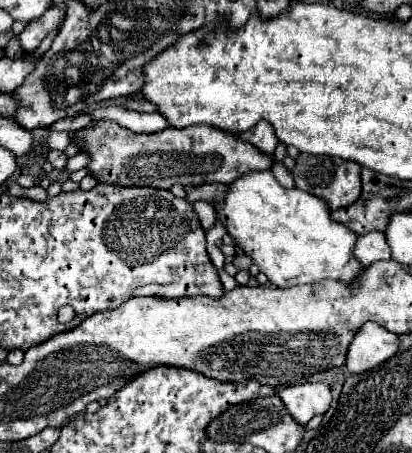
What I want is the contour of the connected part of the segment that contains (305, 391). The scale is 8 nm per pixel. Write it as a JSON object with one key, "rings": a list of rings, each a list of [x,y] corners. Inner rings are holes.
{"rings":[[[304,383],[284,387],[278,397],[286,405],[288,413],[302,425],[306,425],[314,415],[322,415],[330,409],[332,395],[326,383]]]}

